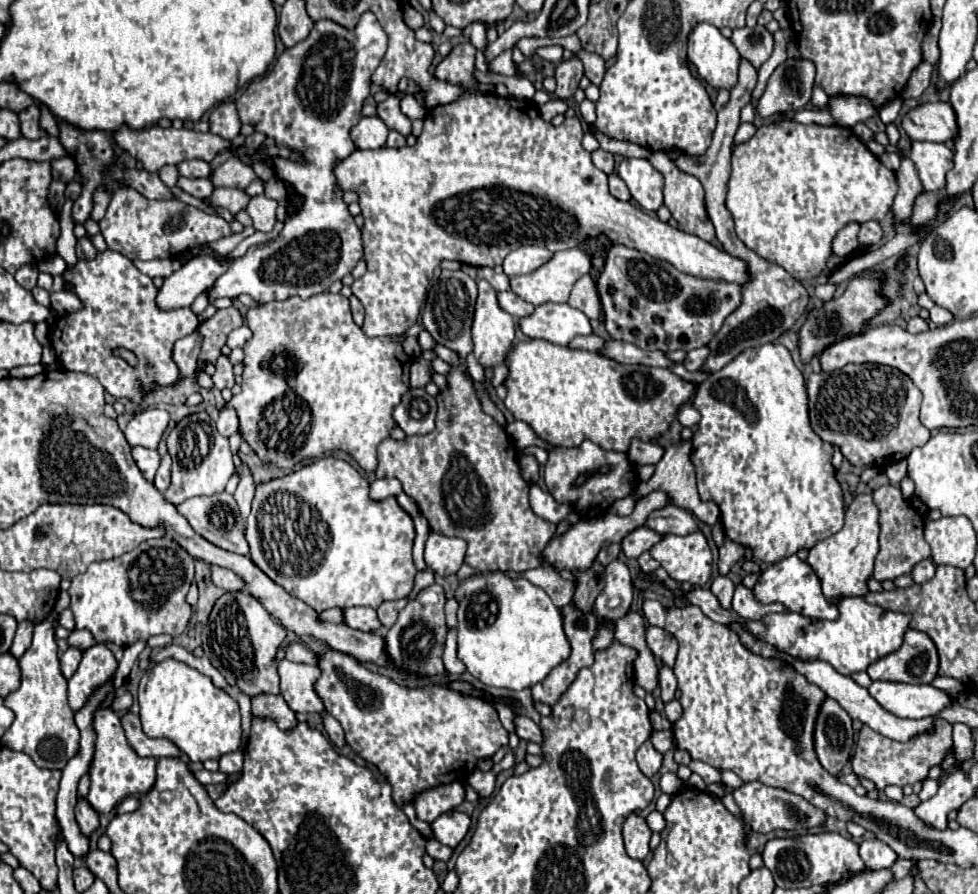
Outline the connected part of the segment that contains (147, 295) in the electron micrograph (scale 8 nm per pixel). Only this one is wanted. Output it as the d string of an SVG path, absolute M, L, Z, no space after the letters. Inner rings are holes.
M107 249L103 253L103 259L93 259L93 261L79 261L73 269L67 269L63 273L65 281L73 283L73 293L79 295L83 301L83 309L67 315L67 319L59 319L53 325L51 331L51 343L55 349L57 359L65 365L67 371L83 371L87 375L93 375L101 381L105 391L113 395L115 399L129 399L131 403L139 405L145 395L153 393L155 387L177 387L179 383L179 367L173 361L173 343L179 337L189 335L199 319L193 315L191 309L173 309L171 313L157 309L157 293L151 277L143 275L131 259L127 259L121 253L115 253ZM115 349L129 349L135 353L139 365L129 365L121 357L115 357Z

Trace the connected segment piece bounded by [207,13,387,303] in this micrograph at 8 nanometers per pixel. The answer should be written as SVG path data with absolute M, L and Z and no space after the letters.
M363 13L353 31L323 19L315 23L311 35L305 41L281 53L281 57L277 59L269 75L255 79L245 89L245 93L235 101L239 119L243 123L249 123L255 127L255 131L261 131L267 137L273 137L277 147L287 147L303 157L303 161L289 161L283 157L275 157L271 159L271 163L273 163L275 175L281 181L287 181L289 185L293 185L295 191L305 199L305 205L299 213L285 219L283 233L279 233L277 239L265 245L255 245L243 257L235 259L233 265L227 269L227 273L221 275L207 291L209 301L215 301L219 297L235 299L241 293L251 295L257 303L265 303L273 299L283 301L293 295L307 299L311 295L327 291L333 281L349 275L357 265L357 261L363 257L361 231L355 225L347 209L347 203L343 201L343 191L341 187L337 187L335 175L331 171L337 163L341 163L357 149L353 139L349 137L349 129L357 125L357 121L363 117L361 109L363 109L363 101L371 91L371 75L377 69L379 61L383 59L385 51L387 51L387 33L381 29L373 13Z

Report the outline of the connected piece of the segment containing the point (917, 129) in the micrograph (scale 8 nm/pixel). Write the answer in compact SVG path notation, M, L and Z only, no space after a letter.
M925 103L903 117L903 129L913 141L953 141L957 137L957 117L951 103Z

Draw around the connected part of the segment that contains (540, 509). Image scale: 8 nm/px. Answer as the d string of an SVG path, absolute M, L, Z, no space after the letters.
M531 485L529 487L529 505L533 509L535 515L551 521L551 523L559 523L561 519L569 519L571 523L577 523L579 517L577 513L571 513L569 505L561 505L553 499L551 493L543 491L539 485Z

